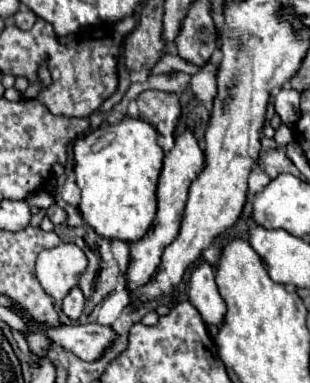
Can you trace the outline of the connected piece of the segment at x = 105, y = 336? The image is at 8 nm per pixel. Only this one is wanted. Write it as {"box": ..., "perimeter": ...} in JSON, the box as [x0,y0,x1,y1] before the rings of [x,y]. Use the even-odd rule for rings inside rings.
{"box":[44,323,114,361],"perimeter":[[[96,323],[90,325],[44,325],[48,339],[54,345],[60,345],[66,351],[72,351],[84,361],[94,361],[114,339],[114,331],[110,327],[102,327]]]}

